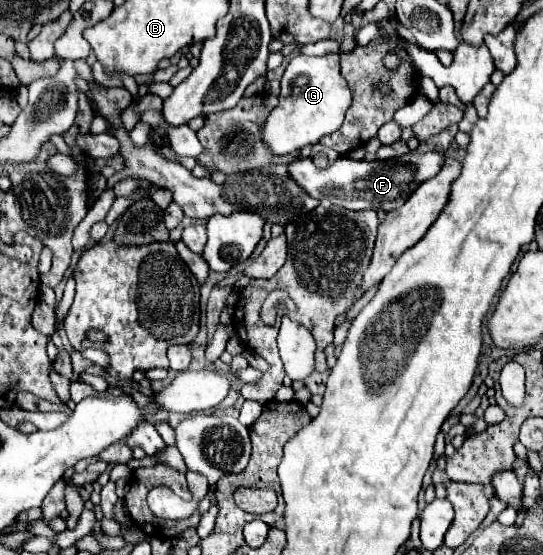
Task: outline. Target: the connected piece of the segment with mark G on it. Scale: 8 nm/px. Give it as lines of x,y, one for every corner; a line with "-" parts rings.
297,54
287,64
281,78
279,106
269,114
263,126
263,140
275,156
317,144
321,136
335,132
343,124
345,112
351,106
352,94
339,65
339,54
327,54
319,58

